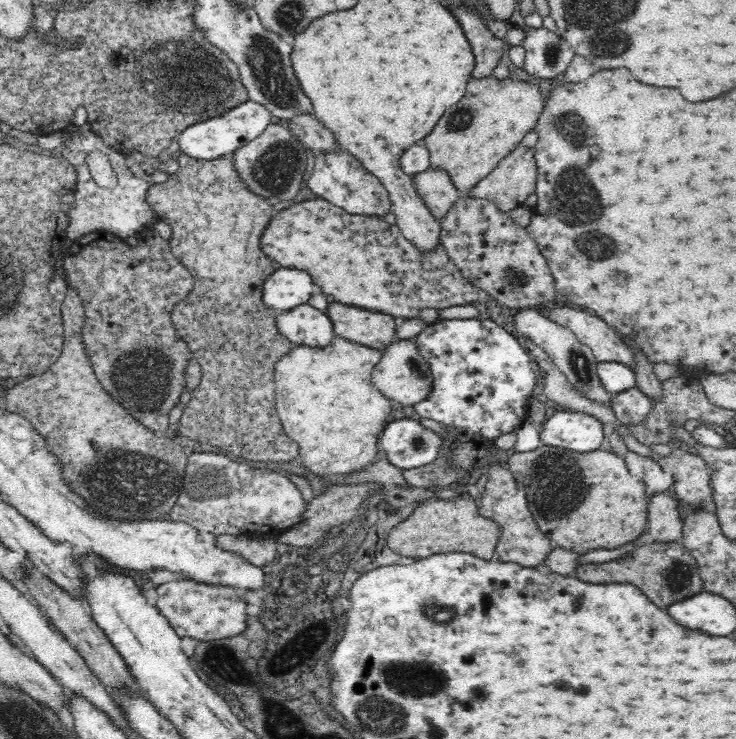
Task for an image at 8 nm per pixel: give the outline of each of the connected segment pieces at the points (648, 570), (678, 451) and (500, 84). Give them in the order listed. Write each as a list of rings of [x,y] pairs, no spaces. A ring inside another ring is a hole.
[[[654,542],[638,546],[626,558],[577,567],[578,579],[590,584],[632,583],[640,588],[658,608],[667,608],[703,590],[696,559],[682,542]]]
[[[681,444],[672,445],[672,452],[667,456],[659,456],[659,465],[666,471],[672,473],[674,479],[674,492],[682,502],[695,506],[697,509],[713,508],[713,489],[710,486],[710,469],[706,461],[694,450],[688,449]]]
[[[486,76],[484,80],[470,80],[468,92],[460,100],[460,104],[448,108],[448,112],[440,118],[436,130],[424,138],[424,144],[430,152],[430,167],[445,170],[461,195],[466,195],[468,190],[474,188],[482,178],[486,178],[507,154],[520,145],[526,133],[537,125],[544,107],[540,89],[532,83],[517,81],[512,77],[500,81],[494,76]]]

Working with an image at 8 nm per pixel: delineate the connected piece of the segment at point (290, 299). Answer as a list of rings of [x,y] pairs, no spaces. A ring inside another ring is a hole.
[[[296,268],[273,270],[263,285],[262,300],[268,308],[279,313],[288,312],[300,304],[306,304],[314,290],[312,278]]]

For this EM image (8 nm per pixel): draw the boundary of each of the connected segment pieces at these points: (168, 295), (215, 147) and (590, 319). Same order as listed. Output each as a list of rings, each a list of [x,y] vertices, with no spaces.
[[[142,228],[142,231],[137,234],[136,240],[138,240],[138,243],[130,244],[127,239],[120,238],[107,231],[95,231],[88,235],[80,236],[74,241],[69,241],[65,254],[61,258],[64,262],[64,275],[67,276],[70,287],[78,293],[78,297],[80,297],[84,307],[85,319],[81,339],[93,364],[96,378],[102,384],[102,388],[108,390],[110,396],[118,404],[121,404],[140,424],[154,432],[163,433],[168,428],[170,410],[174,408],[174,404],[178,404],[180,396],[182,396],[182,390],[184,390],[186,384],[184,370],[186,370],[186,366],[193,358],[193,352],[190,351],[186,342],[176,335],[176,329],[174,329],[174,323],[172,323],[172,310],[175,308],[176,303],[184,300],[184,297],[194,289],[195,280],[191,272],[172,253],[169,240],[161,238],[154,228]]]
[[[246,100],[222,116],[214,116],[206,122],[196,122],[185,128],[178,136],[178,144],[183,154],[202,160],[212,161],[224,156],[230,156],[241,146],[248,144],[266,130],[268,124],[275,120],[271,112],[261,104]]]
[[[568,305],[552,309],[548,318],[569,328],[582,344],[592,349],[598,362],[618,362],[634,370],[634,351],[624,345],[619,333],[598,315],[571,309]]]

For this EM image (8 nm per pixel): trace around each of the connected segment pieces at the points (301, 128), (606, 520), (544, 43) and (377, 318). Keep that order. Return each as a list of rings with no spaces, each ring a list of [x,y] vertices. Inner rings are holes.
[[[298,114],[292,120],[288,120],[286,126],[313,154],[339,152],[342,149],[336,142],[334,133],[324,128],[318,120],[314,120],[314,116]]]
[[[542,444],[530,452],[512,452],[504,464],[526,492],[537,527],[558,547],[578,554],[598,548],[614,550],[636,540],[646,530],[650,498],[644,494],[644,484],[630,474],[624,458],[606,446],[579,453]],[[584,482],[590,484],[590,494]]]
[[[521,21],[517,26],[526,34],[521,44],[526,52],[522,68],[530,76],[559,81],[575,55],[571,44],[542,26],[539,29],[530,29]]]
[[[336,302],[328,305],[326,313],[333,322],[335,334],[353,343],[383,351],[396,340],[399,319],[393,316]]]

